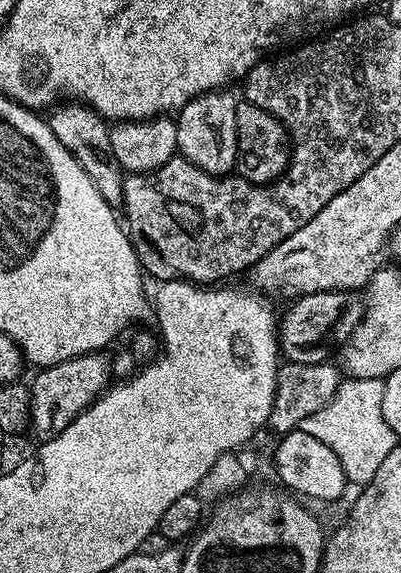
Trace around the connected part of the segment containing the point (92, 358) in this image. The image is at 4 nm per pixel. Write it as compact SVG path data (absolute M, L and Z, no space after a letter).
M103 352L82 354L65 360L61 364L40 369L39 374L29 382L31 391L31 424L39 440L55 438L83 410L89 409L95 399L107 389L112 381L111 358Z

